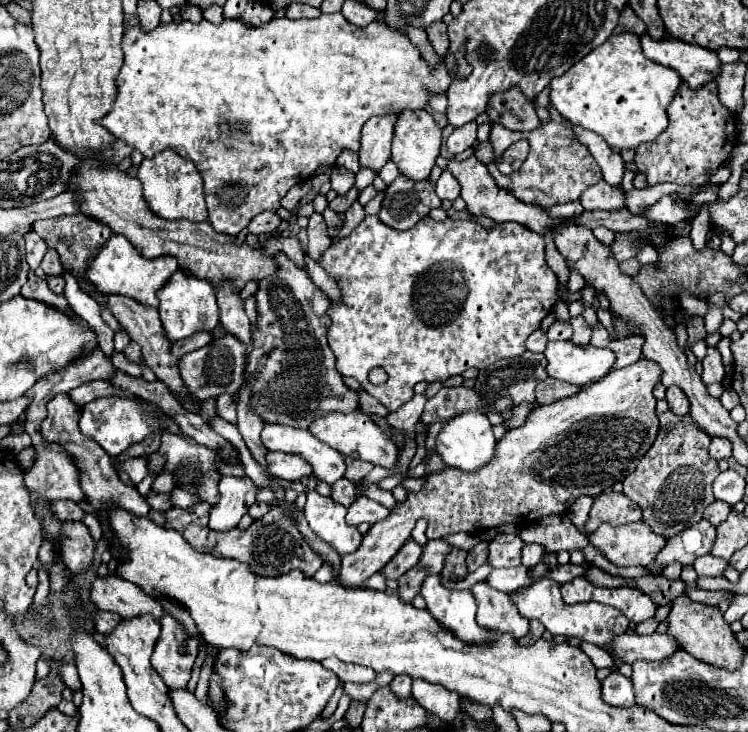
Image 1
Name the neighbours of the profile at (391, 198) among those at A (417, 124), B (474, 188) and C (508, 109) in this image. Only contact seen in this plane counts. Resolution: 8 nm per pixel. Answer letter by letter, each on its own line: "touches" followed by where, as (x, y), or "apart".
A: touches (413, 179)
B: apart
C: apart

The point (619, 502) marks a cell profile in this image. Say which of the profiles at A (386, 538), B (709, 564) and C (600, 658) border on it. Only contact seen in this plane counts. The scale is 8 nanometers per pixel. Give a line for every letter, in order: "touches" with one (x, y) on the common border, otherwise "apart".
A: touches (602, 493)
B: apart
C: apart

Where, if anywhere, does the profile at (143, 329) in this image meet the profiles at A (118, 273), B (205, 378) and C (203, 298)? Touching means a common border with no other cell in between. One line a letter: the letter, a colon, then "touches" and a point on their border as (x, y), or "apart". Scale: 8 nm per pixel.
A: touches (130, 297)
B: touches (181, 378)
C: touches (162, 326)

